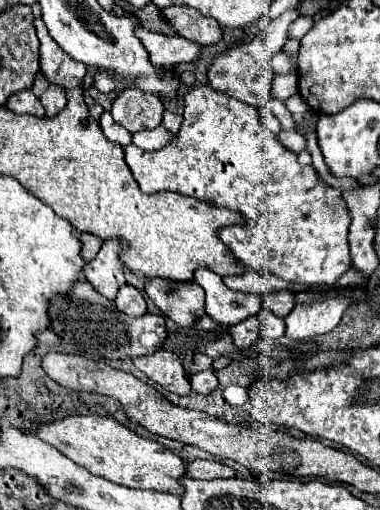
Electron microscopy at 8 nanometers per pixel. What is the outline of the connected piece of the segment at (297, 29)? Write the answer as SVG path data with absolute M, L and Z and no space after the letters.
M296 18L292 24L290 24L290 28L288 28L288 38L296 38L296 40L300 40L308 30L312 28L312 18Z

